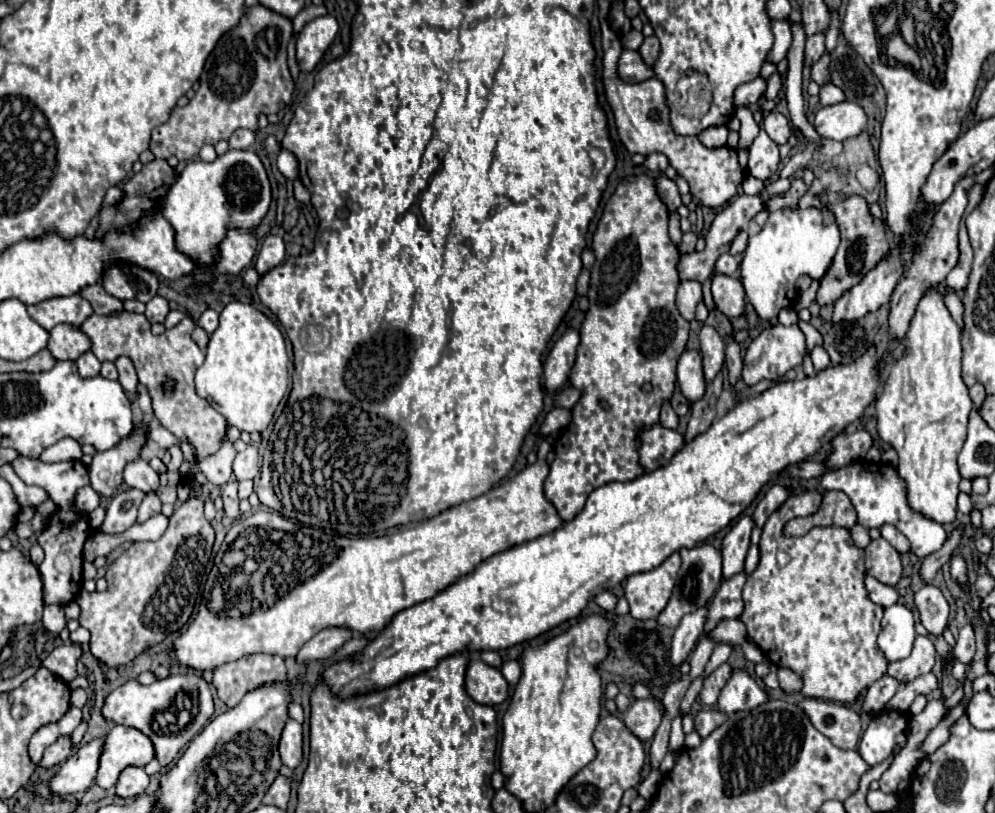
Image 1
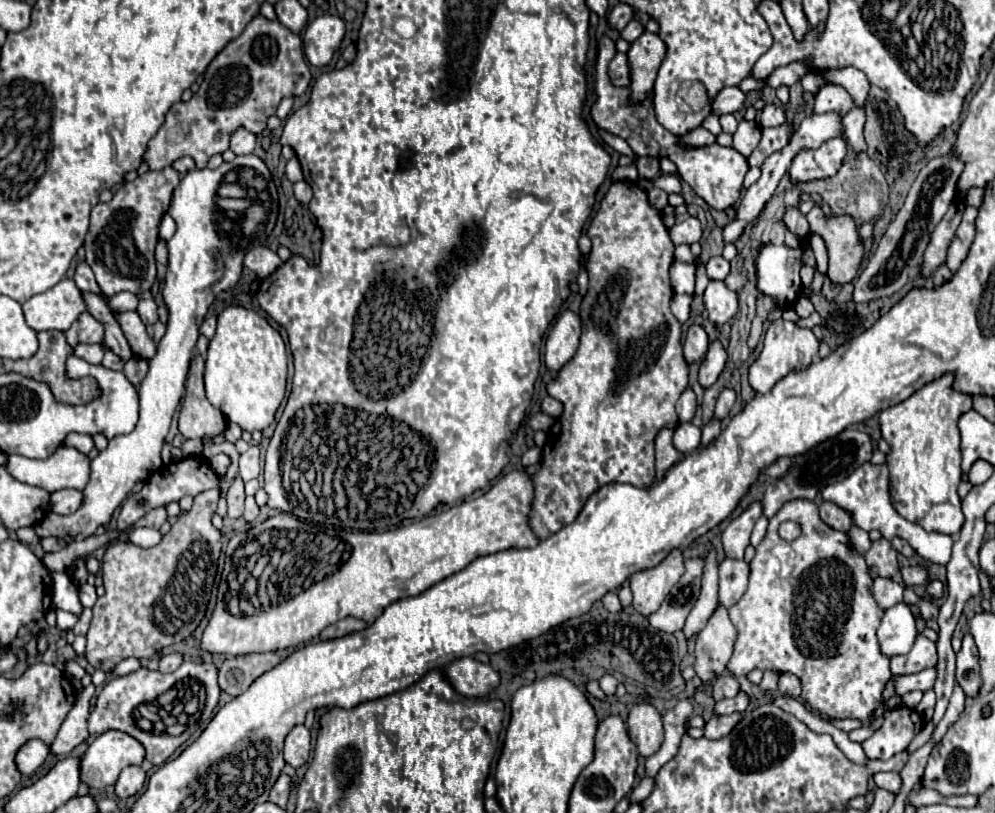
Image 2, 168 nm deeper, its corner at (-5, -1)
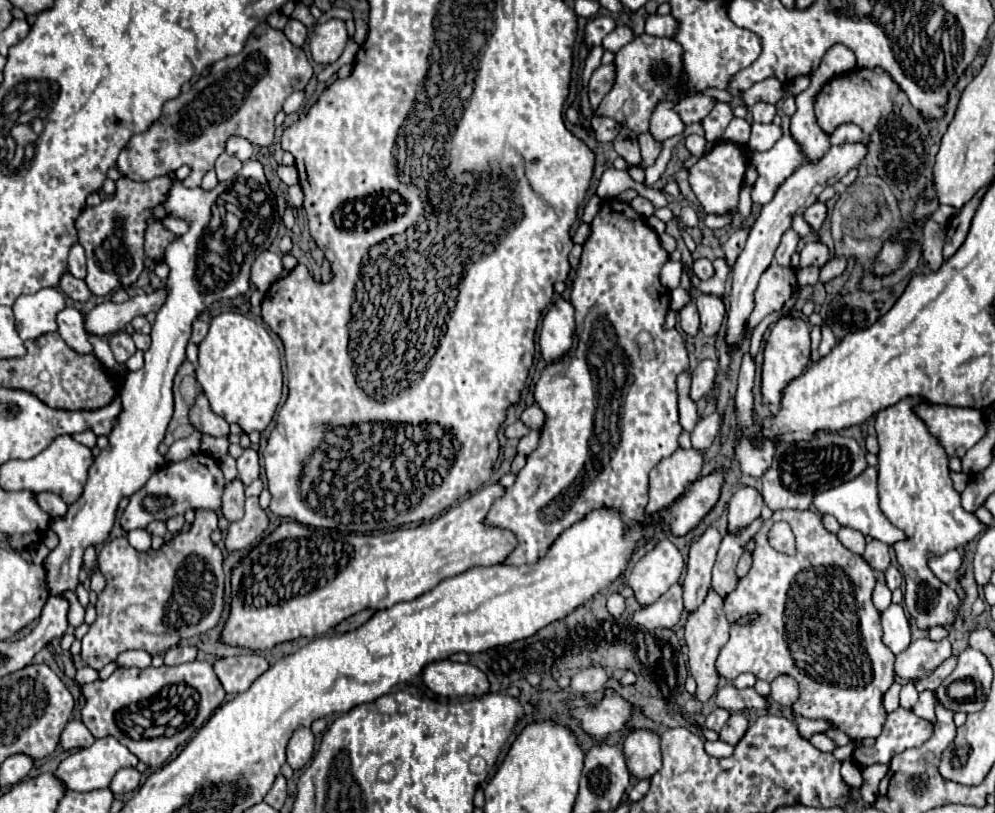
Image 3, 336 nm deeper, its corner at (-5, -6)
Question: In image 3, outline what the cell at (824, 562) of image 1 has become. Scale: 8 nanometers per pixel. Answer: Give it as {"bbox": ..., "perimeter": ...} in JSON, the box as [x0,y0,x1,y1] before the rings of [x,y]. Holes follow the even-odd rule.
{"bbox":[717,510,895,740],"perimeter":[[[811,510],[773,512],[773,516],[763,522],[761,530],[755,534],[755,540],[757,548],[753,552],[753,566],[749,574],[743,576],[739,586],[725,598],[725,616],[731,624],[731,638],[717,658],[717,672],[729,682],[745,672],[767,682],[781,674],[793,676],[801,690],[793,704],[793,712],[797,716],[827,718],[853,740],[877,738],[887,716],[883,708],[883,694],[895,680],[895,656],[881,642],[881,614],[871,602],[871,592],[875,588],[871,566],[861,556],[849,552],[835,534],[827,532],[821,524],[821,516]],[[779,520],[787,520],[797,538],[795,556],[777,552],[767,542],[769,528]],[[749,614],[757,614],[757,618],[751,624],[741,626],[739,620]]]}

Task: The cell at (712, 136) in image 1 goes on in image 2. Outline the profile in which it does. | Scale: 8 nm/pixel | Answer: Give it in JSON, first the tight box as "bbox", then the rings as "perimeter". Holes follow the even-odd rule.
{"bbox":[679,127,715,147],"perimeter":[[[697,127],[689,133],[685,133],[683,137],[679,137],[679,143],[685,147],[705,147],[705,145],[713,145],[715,143],[715,135],[711,135],[707,129]]]}

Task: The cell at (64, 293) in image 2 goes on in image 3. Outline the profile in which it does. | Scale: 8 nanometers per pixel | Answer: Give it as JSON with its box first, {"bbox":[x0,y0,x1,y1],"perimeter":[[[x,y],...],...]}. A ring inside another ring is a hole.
{"bbox":[13,288,65,340],"perimeter":[[[45,288],[37,294],[17,298],[13,312],[19,336],[29,340],[47,332],[57,332],[57,314],[65,308],[65,294],[57,288]]]}

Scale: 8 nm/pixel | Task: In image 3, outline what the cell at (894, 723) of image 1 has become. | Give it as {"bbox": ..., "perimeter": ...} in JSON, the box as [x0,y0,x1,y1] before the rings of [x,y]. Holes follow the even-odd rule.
{"bbox":[853,708,933,766],"perimeter":[[[897,708],[887,716],[881,736],[873,746],[857,746],[853,752],[853,760],[857,766],[869,766],[877,762],[889,762],[895,754],[921,746],[933,732],[933,724],[915,716],[911,710]]]}

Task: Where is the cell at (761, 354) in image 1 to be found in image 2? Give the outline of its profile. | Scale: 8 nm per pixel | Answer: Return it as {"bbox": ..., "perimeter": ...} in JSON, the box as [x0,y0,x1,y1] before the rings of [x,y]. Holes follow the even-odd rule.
{"bbox":[749,319,819,393],"perimeter":[[[775,319],[767,333],[765,333],[765,339],[763,339],[763,349],[757,357],[757,361],[751,365],[749,369],[749,383],[751,387],[757,391],[757,393],[769,393],[773,389],[773,385],[783,379],[787,373],[791,371],[799,371],[799,369],[805,369],[813,363],[813,357],[817,355],[819,351],[819,341],[817,337],[813,335],[811,329],[803,329],[791,321],[785,321],[785,319]]]}

